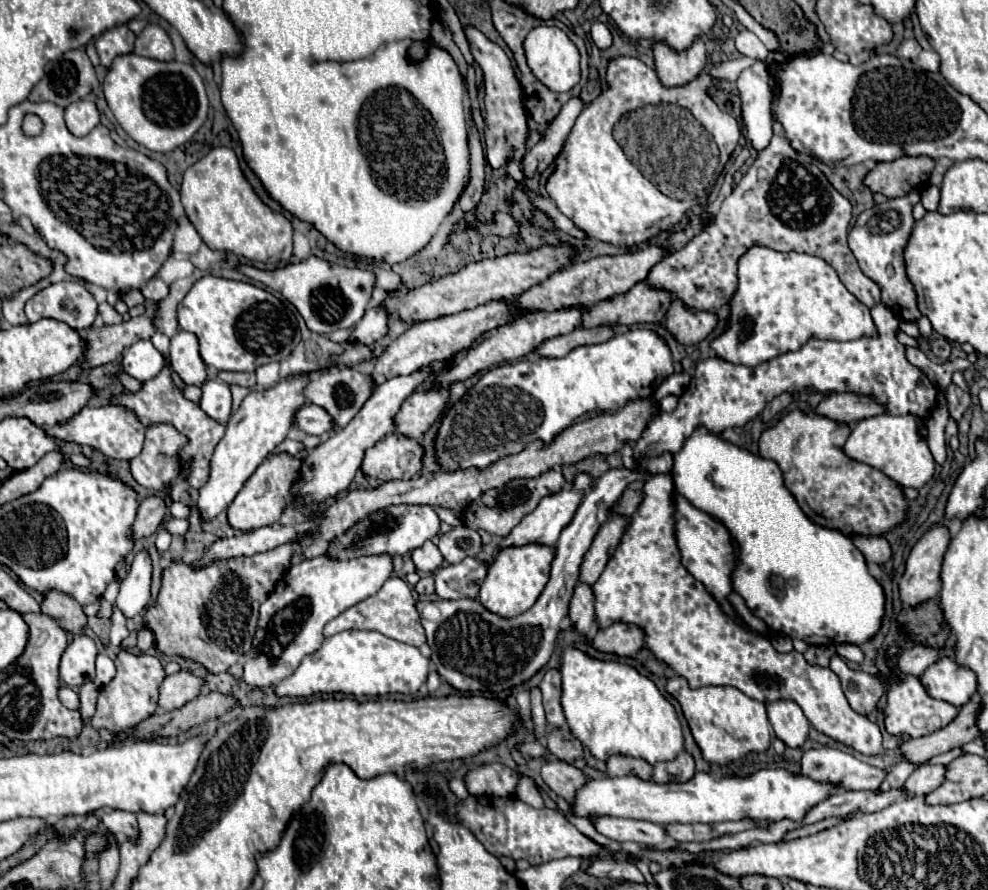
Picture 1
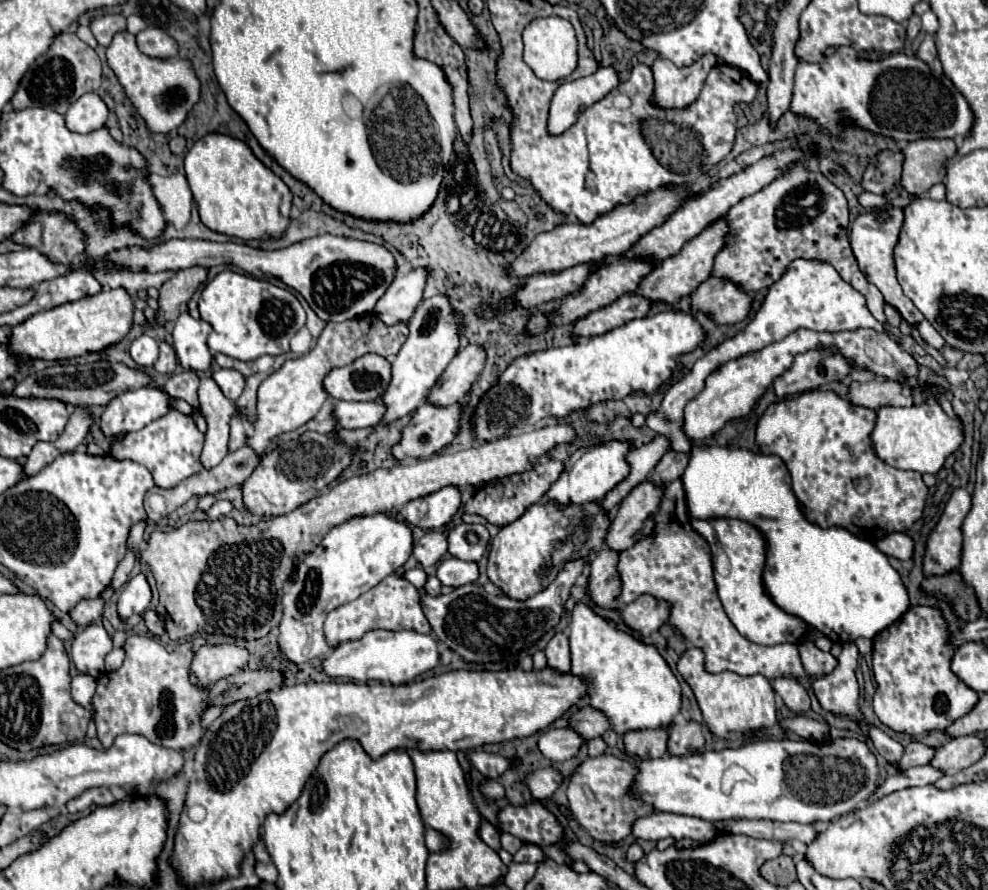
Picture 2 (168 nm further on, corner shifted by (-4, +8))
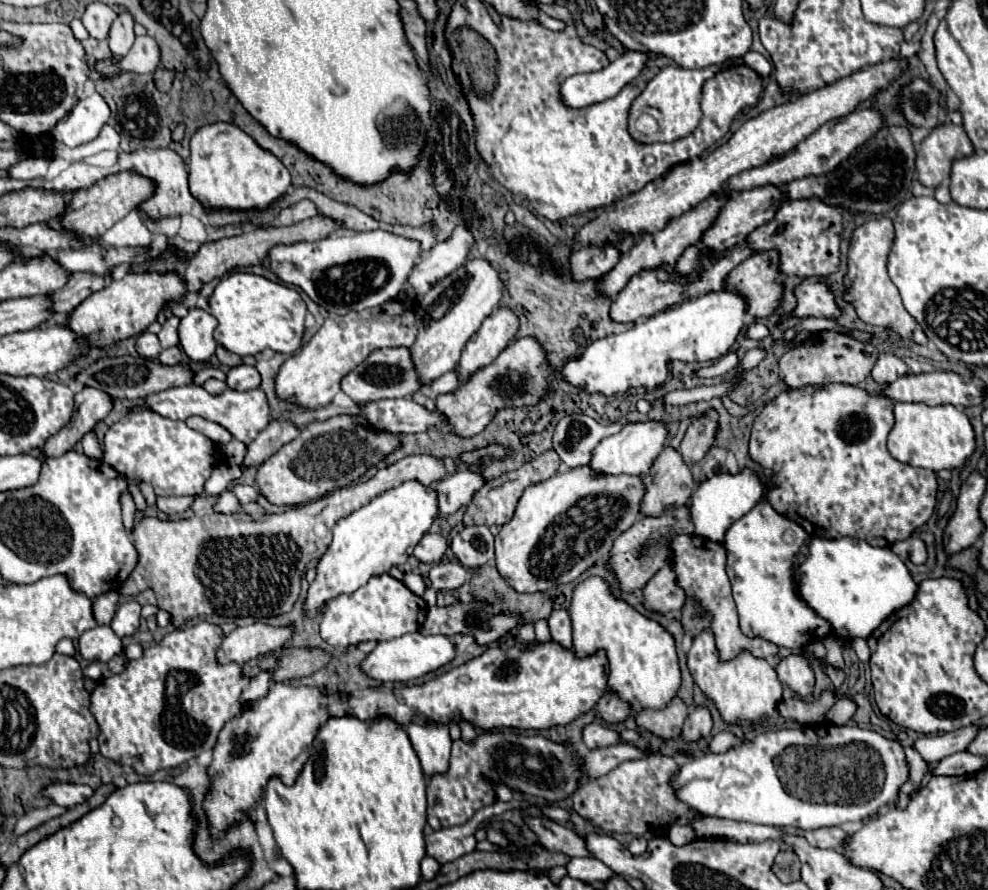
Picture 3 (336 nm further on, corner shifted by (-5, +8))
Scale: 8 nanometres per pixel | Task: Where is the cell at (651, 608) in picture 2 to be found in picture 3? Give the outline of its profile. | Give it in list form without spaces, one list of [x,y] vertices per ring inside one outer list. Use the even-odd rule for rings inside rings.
[[[665,565],[655,573],[655,577],[645,585],[645,607],[659,611],[659,613],[669,613],[669,611],[679,611],[685,605],[685,591],[677,585],[677,575],[671,565]]]

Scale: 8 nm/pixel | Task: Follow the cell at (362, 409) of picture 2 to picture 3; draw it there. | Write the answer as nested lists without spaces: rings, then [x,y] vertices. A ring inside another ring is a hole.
[[[381,399],[365,405],[363,417],[375,429],[391,433],[421,433],[429,429],[449,429],[449,421],[439,411],[429,411],[413,399]]]

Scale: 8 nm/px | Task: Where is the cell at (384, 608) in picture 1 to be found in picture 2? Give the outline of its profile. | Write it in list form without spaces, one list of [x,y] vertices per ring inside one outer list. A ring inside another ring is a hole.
[[[392,573],[382,583],[378,583],[374,587],[374,591],[368,591],[368,593],[360,595],[356,601],[350,601],[350,603],[340,605],[338,609],[330,611],[328,617],[326,617],[326,623],[324,623],[326,641],[328,641],[330,647],[338,645],[340,641],[358,639],[370,629],[390,629],[390,631],[412,629],[416,633],[430,635],[432,627],[430,627],[428,619],[422,613],[418,589],[410,581],[406,581],[404,577]]]

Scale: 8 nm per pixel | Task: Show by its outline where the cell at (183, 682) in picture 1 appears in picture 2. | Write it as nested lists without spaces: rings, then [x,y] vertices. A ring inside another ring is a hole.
[[[204,645],[194,653],[194,659],[190,663],[190,683],[202,689],[210,687],[216,681],[240,671],[248,659],[250,653],[236,645]]]

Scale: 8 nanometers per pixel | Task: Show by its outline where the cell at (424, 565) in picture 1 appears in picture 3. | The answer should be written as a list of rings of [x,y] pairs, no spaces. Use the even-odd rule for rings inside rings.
[[[427,533],[419,545],[415,547],[415,559],[421,561],[421,563],[439,563],[441,557],[445,555],[445,549],[447,549],[447,539],[441,537],[441,535],[435,535],[435,533]]]

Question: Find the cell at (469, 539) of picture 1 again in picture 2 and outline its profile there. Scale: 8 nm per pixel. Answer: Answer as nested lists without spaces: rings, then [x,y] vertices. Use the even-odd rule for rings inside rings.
[[[460,523],[448,531],[448,551],[466,561],[480,561],[488,549],[488,529],[480,523]]]

